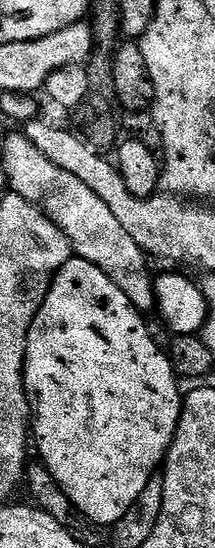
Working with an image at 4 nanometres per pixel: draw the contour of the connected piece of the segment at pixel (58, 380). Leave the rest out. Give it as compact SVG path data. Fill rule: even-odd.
M73 258L65 262L62 270L53 278L50 290L28 331L24 359L24 389L28 395L28 407L32 410L30 428L34 433L35 451L36 448L40 451L39 459L48 467L50 474L54 474L66 498L70 498L70 502L74 502L78 511L97 526L113 526L126 514L130 506L134 505L142 490L146 489L146 484L152 476L157 475L158 469L163 465L178 430L182 407L182 391L180 392L178 386L178 377L172 369L169 353L156 345L156 340L144 320L147 319L133 306L130 298L126 298L126 294L122 294L122 290L118 290L118 286L114 286L114 282L110 282L110 278L102 274L102 270L98 270L98 266Z

